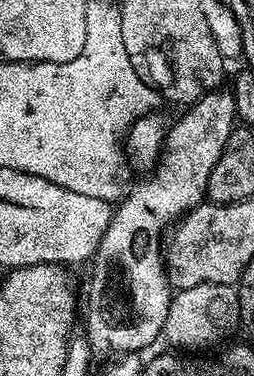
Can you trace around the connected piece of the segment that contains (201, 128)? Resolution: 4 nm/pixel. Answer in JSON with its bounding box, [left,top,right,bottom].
[85,89,237,356]

